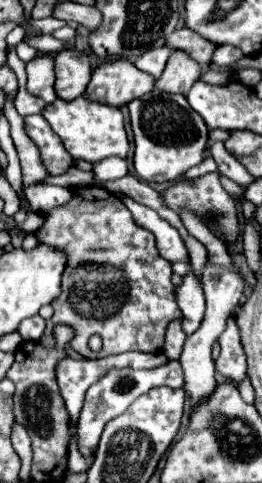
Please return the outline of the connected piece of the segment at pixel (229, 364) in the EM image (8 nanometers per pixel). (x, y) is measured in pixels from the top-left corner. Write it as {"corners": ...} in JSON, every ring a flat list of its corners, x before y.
{"corners":[[234,311,226,321,224,333,218,337,220,343,220,357,216,359,216,371,234,383,240,383,246,375,246,353,240,343,240,331,236,325]]}

